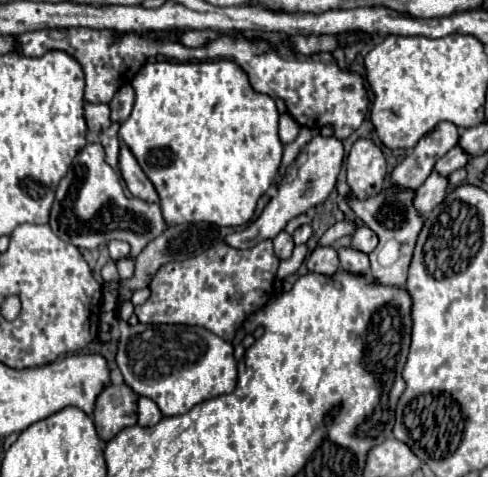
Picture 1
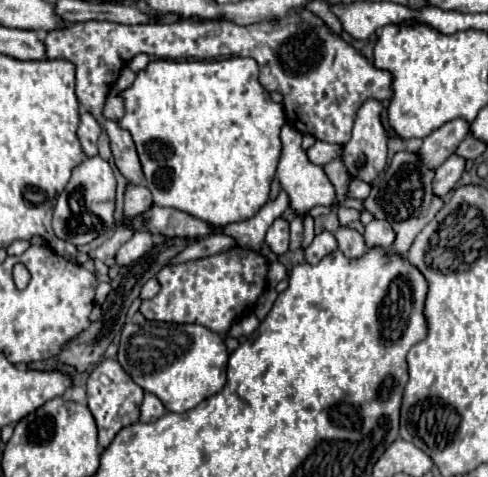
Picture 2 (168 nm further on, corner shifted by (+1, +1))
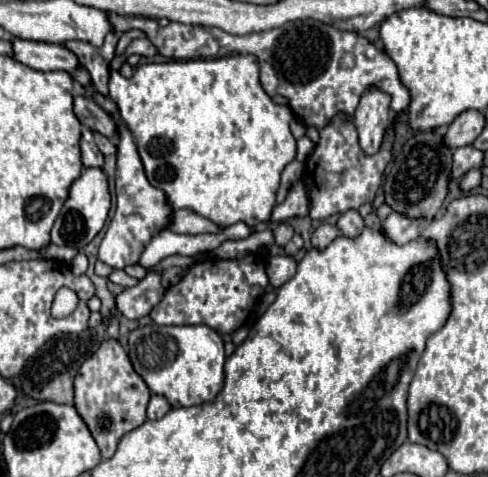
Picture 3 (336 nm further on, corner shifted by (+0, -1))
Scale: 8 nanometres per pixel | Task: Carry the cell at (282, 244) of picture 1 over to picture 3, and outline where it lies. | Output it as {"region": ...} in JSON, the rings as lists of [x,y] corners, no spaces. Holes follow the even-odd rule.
{"region":[[[287,222],[277,224],[277,226],[273,228],[273,236],[275,236],[275,244],[277,244],[277,246],[285,246],[285,244],[291,240],[291,236],[293,236],[291,224],[287,224]]]}

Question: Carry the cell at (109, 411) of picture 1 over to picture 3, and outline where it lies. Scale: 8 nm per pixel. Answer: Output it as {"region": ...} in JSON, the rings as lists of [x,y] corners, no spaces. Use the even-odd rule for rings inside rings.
{"region":[[[105,340],[99,350],[83,362],[79,376],[75,376],[75,408],[89,426],[103,460],[115,454],[115,446],[123,434],[135,430],[147,420],[145,410],[149,398],[151,392],[147,384],[133,370],[127,352],[117,340]]]}

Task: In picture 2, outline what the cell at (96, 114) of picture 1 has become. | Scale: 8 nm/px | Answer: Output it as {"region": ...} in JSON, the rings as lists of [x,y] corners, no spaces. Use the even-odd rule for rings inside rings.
{"region":[[[84,112],[80,118],[80,126],[78,126],[78,138],[80,138],[82,150],[86,152],[86,156],[98,156],[96,140],[100,132],[102,132],[102,126],[98,124],[98,120],[90,112]]]}

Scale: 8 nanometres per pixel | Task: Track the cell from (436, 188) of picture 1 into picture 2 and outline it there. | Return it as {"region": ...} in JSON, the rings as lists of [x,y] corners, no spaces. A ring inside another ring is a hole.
{"region":[[[452,154],[438,170],[436,170],[436,178],[434,178],[434,194],[444,196],[448,194],[456,182],[460,180],[460,176],[464,174],[464,166],[466,160],[458,158],[458,154]]]}

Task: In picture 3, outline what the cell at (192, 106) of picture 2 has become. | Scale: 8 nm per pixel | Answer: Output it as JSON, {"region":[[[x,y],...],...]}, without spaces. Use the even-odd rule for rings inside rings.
{"region":[[[235,54],[217,60],[153,62],[137,66],[131,78],[111,72],[109,96],[117,104],[125,126],[135,136],[135,144],[151,186],[161,188],[173,210],[189,208],[217,226],[227,228],[237,222],[255,226],[269,220],[279,176],[295,158],[295,138],[289,130],[293,112],[275,104],[259,84],[259,64],[251,54]]]}

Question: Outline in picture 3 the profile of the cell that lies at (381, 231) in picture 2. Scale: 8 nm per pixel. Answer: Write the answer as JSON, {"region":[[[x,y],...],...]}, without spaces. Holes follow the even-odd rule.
{"region":[[[391,214],[381,222],[381,230],[383,234],[393,240],[395,244],[407,244],[411,240],[419,238],[419,230],[421,224],[419,220],[411,220],[407,216],[399,216],[399,214]]]}

